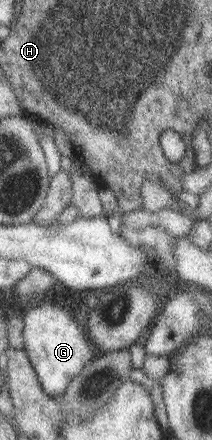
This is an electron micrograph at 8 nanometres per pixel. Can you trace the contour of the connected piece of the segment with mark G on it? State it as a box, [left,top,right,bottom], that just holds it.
[22,305,99,397]

